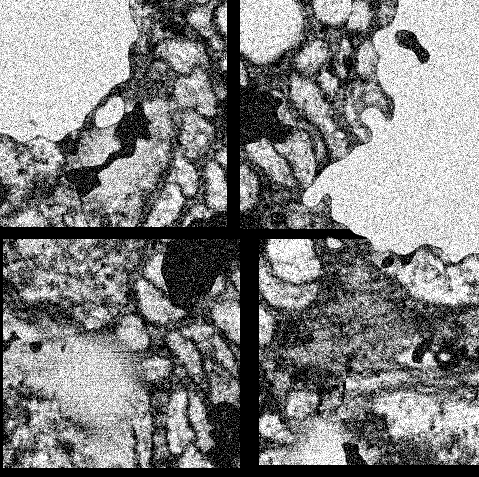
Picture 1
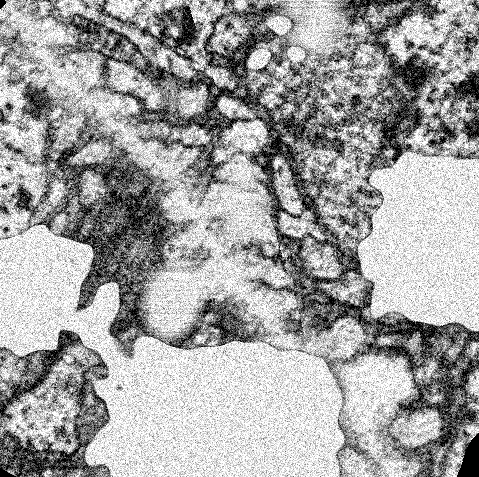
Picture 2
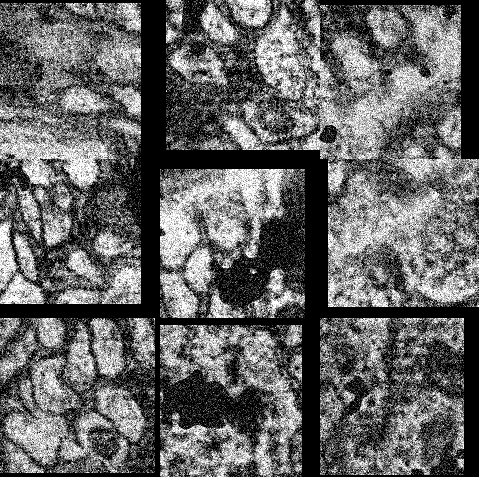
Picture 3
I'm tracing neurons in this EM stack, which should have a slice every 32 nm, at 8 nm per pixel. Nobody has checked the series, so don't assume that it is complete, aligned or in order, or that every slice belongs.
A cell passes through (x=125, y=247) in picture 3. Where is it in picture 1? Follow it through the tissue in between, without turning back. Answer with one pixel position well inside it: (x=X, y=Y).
(x=299, y=404)

